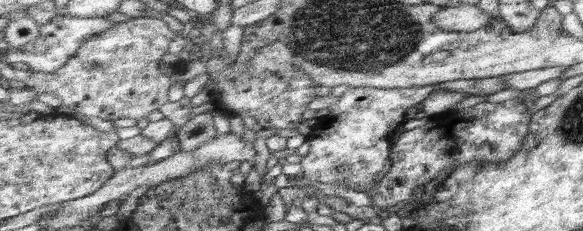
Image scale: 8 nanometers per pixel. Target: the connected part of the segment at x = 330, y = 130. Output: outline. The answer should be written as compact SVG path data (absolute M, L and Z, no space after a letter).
M428 85L423 87L410 87L410 88L401 88L401 89L381 89L376 87L356 87L356 88L347 88L339 99L332 104L325 113L319 115L317 120L317 125L311 129L311 133L307 135L308 144L310 145L310 149L306 156L302 157L300 161L300 165L302 166L302 179L306 179L307 181L319 181L319 183L327 183L327 185L342 185L346 188L353 189L355 191L367 191L371 185L373 185L373 181L375 181L375 177L387 167L387 159L390 159L390 154L392 151L391 142L394 137L397 135L397 131L399 131L399 127L406 121L405 115L407 115L407 111L411 109L411 107L416 107L415 105L419 105L419 103L424 102L430 94L432 94L436 90L435 86Z

